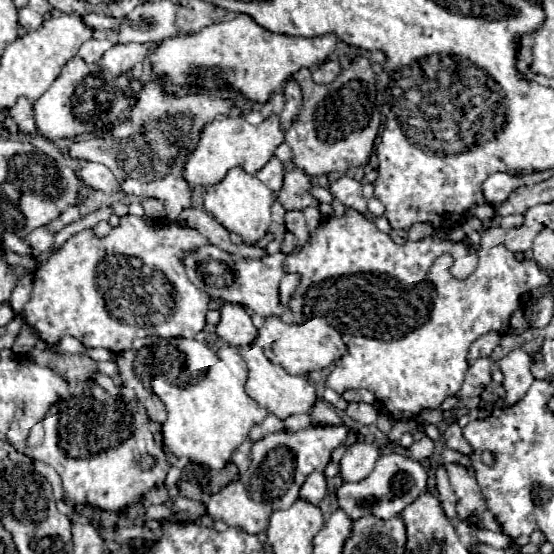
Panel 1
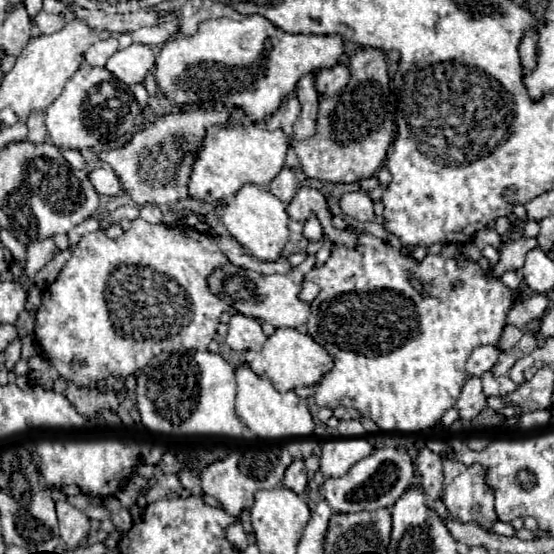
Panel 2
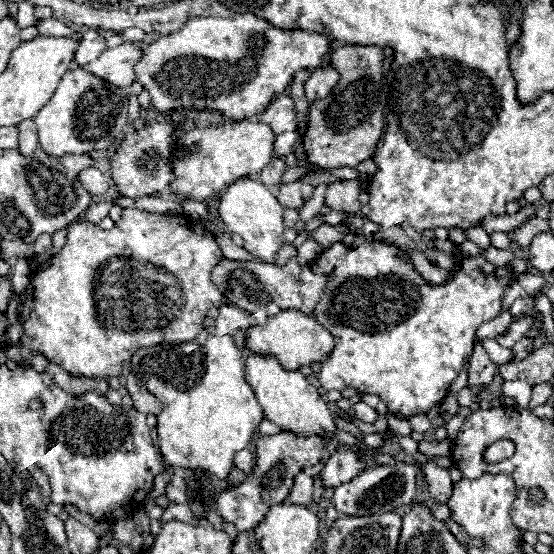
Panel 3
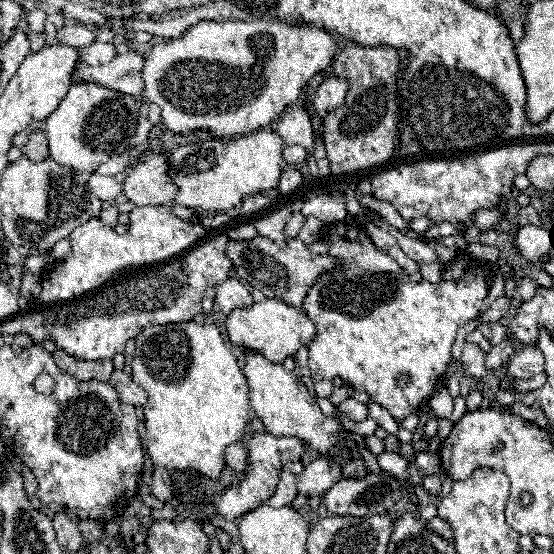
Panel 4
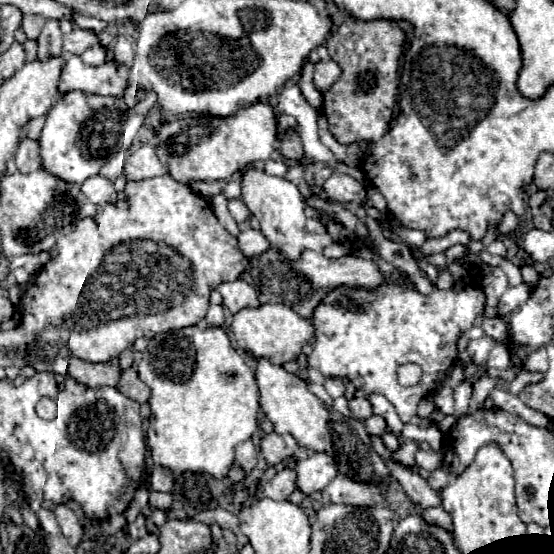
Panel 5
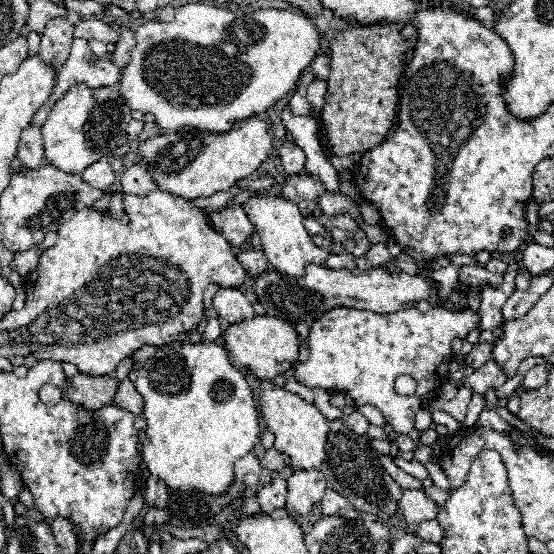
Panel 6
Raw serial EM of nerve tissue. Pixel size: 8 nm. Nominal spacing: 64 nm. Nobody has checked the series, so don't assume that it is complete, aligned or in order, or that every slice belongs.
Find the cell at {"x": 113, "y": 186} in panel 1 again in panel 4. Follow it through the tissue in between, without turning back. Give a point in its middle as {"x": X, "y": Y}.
{"x": 107, "y": 189}

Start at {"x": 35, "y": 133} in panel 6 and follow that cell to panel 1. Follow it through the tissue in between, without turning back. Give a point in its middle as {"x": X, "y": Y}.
{"x": 23, "y": 114}

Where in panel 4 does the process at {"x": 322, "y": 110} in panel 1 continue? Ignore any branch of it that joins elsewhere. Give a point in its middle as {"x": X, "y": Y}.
{"x": 360, "y": 139}

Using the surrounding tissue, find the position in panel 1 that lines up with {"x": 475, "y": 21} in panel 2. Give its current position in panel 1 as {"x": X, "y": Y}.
{"x": 463, "y": 15}

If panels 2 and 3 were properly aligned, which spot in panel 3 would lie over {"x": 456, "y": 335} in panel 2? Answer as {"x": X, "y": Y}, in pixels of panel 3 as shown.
{"x": 462, "y": 312}

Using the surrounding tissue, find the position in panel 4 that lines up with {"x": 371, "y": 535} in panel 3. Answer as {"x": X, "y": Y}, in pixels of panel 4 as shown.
{"x": 362, "y": 537}

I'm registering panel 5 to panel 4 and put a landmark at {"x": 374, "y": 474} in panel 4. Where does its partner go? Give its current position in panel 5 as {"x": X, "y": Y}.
{"x": 379, "y": 466}

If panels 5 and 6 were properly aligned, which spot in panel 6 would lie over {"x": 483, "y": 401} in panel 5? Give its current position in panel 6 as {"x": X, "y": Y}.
{"x": 480, "y": 414}

